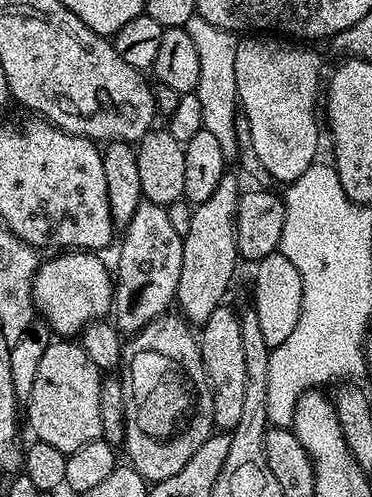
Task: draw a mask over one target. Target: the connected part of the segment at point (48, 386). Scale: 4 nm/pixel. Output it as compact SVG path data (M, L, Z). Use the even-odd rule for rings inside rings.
M52 340L49 341L46 352L42 352L42 360L38 363L38 376L34 376L34 388L30 388L30 396L26 400L28 406L28 414L26 410L26 422L32 425L32 430L39 441L50 444L54 448L58 448L58 452L69 454L74 452L74 448L82 448L82 444L90 444L90 440L99 438L102 435L102 416L98 413L98 400L100 399L100 383L102 381L102 371L94 364L94 360L90 360L90 356L86 356L86 352L76 340Z

